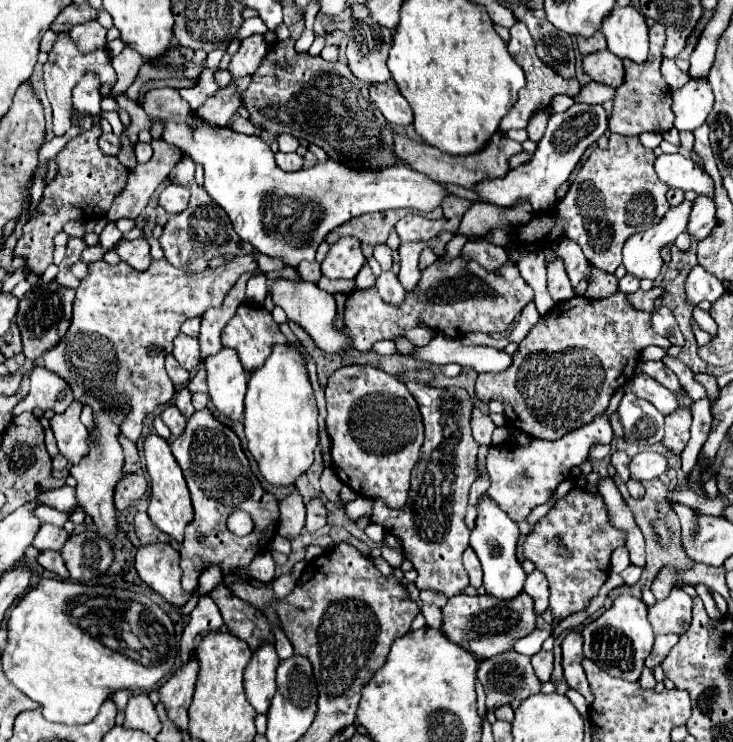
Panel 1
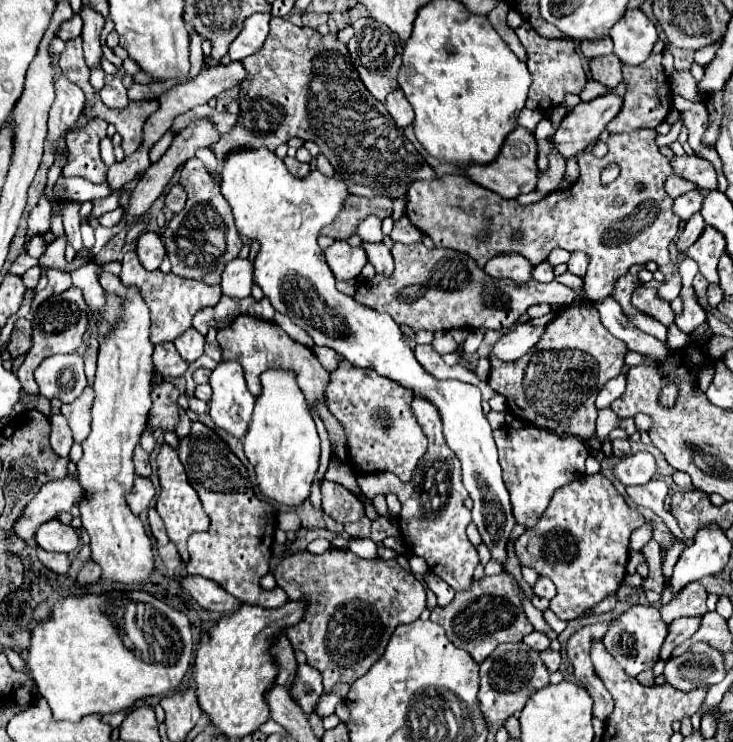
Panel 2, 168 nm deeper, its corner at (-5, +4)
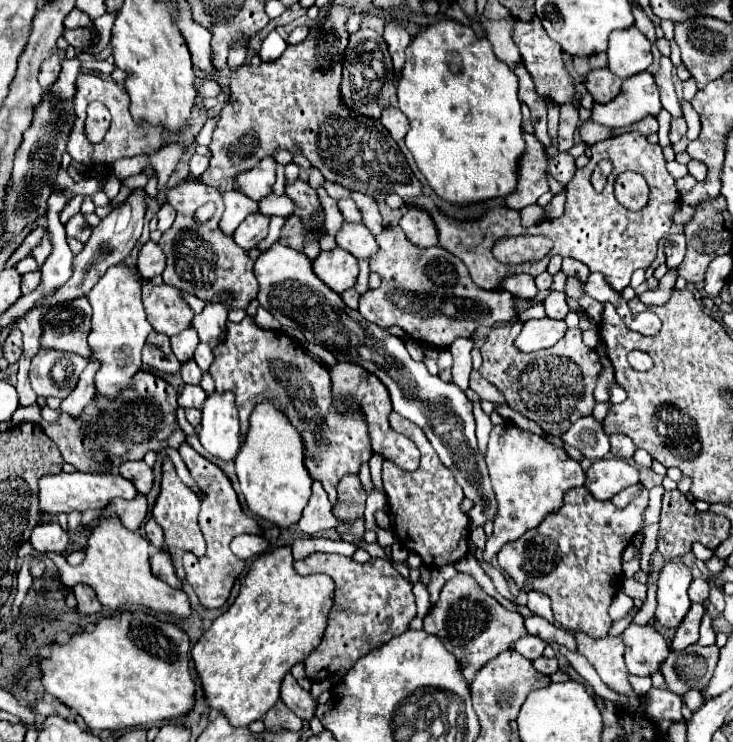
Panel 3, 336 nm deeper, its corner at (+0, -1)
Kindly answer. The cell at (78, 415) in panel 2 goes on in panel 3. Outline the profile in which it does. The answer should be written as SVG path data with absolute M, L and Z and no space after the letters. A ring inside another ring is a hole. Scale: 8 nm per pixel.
M92 357L92 359L88 361L88 367L82 371L78 385L72 389L72 393L70 393L66 399L62 399L60 411L72 413L74 417L78 417L78 413L82 413L82 409L92 401L92 397L94 397L94 393L96 393L94 375L96 375L98 369L100 369L100 361Z

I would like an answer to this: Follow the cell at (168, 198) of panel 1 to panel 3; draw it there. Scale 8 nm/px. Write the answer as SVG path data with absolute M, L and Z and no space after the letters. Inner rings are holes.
M164 203L164 205L160 207L160 211L158 211L158 229L160 229L162 233L168 231L168 229L172 227L172 223L174 223L174 217L176 217L174 207L168 205L168 203Z

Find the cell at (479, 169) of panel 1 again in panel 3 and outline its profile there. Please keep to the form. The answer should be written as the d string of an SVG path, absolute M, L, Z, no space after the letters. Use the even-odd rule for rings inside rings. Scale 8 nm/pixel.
M524 133L524 141L526 141L526 153L518 169L518 189L514 191L514 195L506 197L508 207L516 211L534 205L540 195L550 191L546 179L548 177L546 147L536 139L536 135L530 133Z

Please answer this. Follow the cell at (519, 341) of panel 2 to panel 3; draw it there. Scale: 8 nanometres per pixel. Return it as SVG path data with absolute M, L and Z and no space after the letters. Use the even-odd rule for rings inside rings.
M550 317L530 319L524 323L524 329L518 335L516 345L518 345L518 349L522 349L526 353L548 349L564 337L566 329L568 329L568 325L558 319L550 319Z

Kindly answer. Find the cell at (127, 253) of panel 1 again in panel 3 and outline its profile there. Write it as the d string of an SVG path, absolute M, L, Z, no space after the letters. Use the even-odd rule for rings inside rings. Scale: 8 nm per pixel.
M148 241L142 249L140 249L140 255L138 255L138 271L144 279L152 279L156 275L160 275L166 267L166 255L162 253L162 249Z

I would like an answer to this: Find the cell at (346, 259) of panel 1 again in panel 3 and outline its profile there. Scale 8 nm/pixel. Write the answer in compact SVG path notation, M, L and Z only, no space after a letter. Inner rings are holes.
M336 247L332 251L320 251L320 257L314 261L312 269L316 277L330 285L330 289L334 289L334 293L338 295L354 287L358 279L358 259L342 247Z

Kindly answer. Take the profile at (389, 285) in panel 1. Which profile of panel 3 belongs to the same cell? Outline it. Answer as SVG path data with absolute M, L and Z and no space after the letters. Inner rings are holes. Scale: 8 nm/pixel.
M344 221L338 235L338 245L346 251L350 251L356 259L370 259L370 253L378 247L374 235L366 229L362 223L348 223Z

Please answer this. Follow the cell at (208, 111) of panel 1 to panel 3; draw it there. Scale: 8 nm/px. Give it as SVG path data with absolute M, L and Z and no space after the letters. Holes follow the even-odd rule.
M136 189L136 191L128 197L126 203L132 207L132 215L130 215L130 221L128 221L126 229L124 229L124 231L114 231L114 225L116 224L118 216L116 210L111 212L108 217L102 219L102 221L92 229L92 235L90 235L90 239L84 243L84 249L82 249L78 255L74 255L72 277L70 277L62 287L58 287L52 295L42 297L42 299L36 303L36 307L38 307L38 305L40 305L40 307L52 307L52 305L58 305L58 303L72 301L72 299L78 299L78 297L88 295L90 289L98 283L98 279L102 277L102 273L106 273L106 269L108 269L110 265L118 265L118 263L122 263L122 261L130 255L132 247L136 245L136 241L138 241L140 235L142 235L142 221L144 221L144 207L146 207L146 203L144 203L144 189Z

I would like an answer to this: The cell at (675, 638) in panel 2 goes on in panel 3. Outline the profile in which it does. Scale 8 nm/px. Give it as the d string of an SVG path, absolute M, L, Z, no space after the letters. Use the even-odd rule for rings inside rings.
M692 603L690 611L686 613L682 625L676 629L676 637L672 641L672 647L676 651L682 651L686 649L688 645L696 643L698 641L698 629L700 629L700 623L702 623L702 615L704 615L704 605L702 603Z

